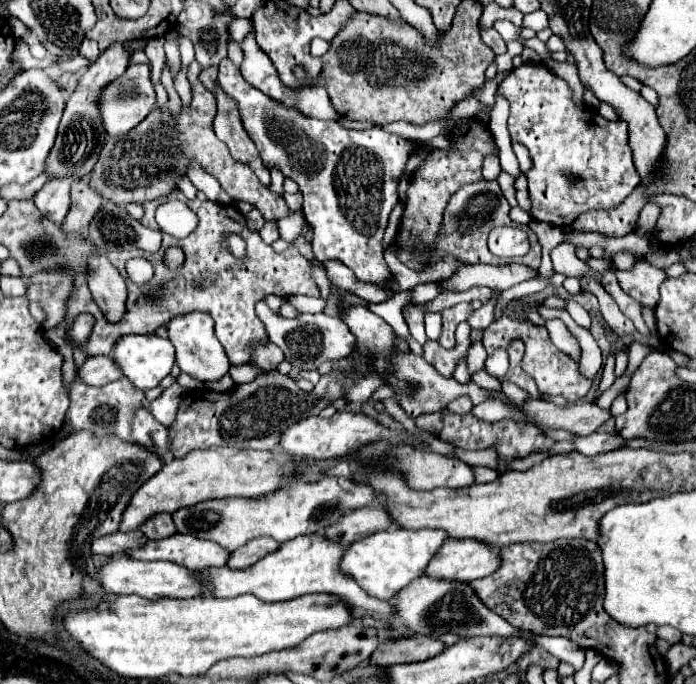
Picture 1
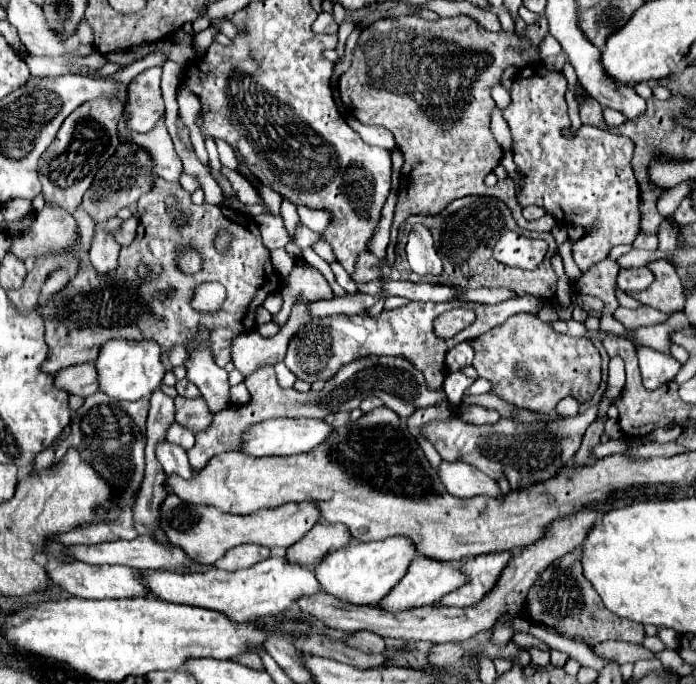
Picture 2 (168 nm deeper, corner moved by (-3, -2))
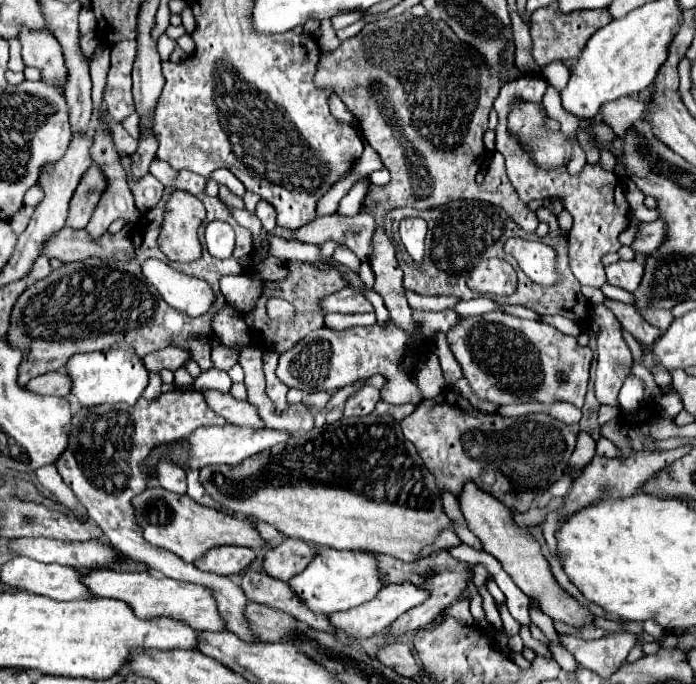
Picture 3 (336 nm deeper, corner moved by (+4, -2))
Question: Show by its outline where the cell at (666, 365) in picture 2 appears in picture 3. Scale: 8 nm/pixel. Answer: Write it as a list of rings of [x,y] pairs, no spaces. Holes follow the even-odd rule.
[[[631,375],[625,379],[623,387],[621,387],[621,393],[619,393],[619,403],[625,411],[631,411],[631,409],[637,409],[641,403],[643,403],[643,393],[645,393],[645,383]]]

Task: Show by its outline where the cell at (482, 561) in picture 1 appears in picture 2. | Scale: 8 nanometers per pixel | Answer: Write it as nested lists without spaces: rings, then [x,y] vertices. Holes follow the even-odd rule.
[[[416,555],[414,561],[410,563],[406,575],[402,577],[402,581],[394,587],[394,591],[390,591],[390,595],[386,595],[386,599],[380,599],[376,605],[384,611],[390,611],[390,613],[432,605],[438,599],[442,599],[444,595],[462,587],[464,581],[466,579],[462,579],[462,573],[458,571],[458,567],[454,563],[440,563],[434,559],[426,559],[424,555]]]

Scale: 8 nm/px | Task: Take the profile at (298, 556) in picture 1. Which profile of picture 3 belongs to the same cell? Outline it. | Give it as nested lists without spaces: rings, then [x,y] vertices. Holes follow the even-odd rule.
[[[97,569],[83,577],[83,583],[89,587],[89,591],[95,597],[111,597],[125,601],[131,605],[137,617],[151,619],[151,617],[171,617],[189,623],[197,631],[225,631],[225,621],[219,615],[219,609],[215,607],[215,597],[211,595],[209,587],[187,583],[187,581],[175,581],[169,577],[157,577],[153,573],[121,573],[113,569]]]

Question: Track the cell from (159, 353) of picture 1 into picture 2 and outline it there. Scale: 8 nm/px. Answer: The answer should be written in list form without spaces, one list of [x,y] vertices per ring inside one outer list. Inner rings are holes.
[[[108,341],[102,345],[94,367],[98,371],[100,391],[124,401],[138,401],[142,397],[150,397],[160,387],[162,377],[166,373],[166,365],[160,359],[160,347],[154,341]]]

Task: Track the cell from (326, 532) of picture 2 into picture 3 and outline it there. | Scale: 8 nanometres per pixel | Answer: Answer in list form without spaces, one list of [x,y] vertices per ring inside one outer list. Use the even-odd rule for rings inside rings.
[[[285,537],[277,547],[267,551],[265,573],[287,583],[293,575],[301,573],[315,555],[317,555],[317,549],[311,547],[309,543],[301,539]]]

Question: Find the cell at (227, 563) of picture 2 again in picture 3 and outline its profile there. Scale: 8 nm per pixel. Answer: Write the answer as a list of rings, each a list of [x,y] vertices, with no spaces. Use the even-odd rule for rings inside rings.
[[[223,545],[207,551],[205,557],[195,561],[195,567],[215,575],[235,575],[245,571],[255,561],[255,551],[249,547]]]

